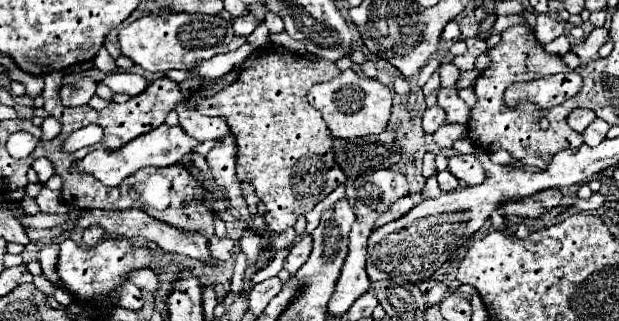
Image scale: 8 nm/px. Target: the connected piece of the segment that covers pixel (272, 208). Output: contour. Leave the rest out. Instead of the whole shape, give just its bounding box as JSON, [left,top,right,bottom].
[190,42,348,270]

